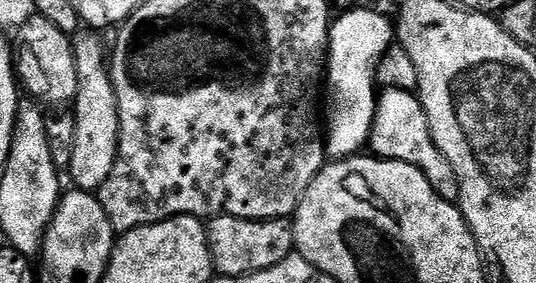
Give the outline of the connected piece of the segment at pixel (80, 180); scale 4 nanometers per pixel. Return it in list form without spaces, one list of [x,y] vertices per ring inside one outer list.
[[[79,36],[75,37],[72,44],[72,54],[76,60],[76,112],[74,111],[74,142],[66,172],[67,175],[72,175],[72,180],[76,183],[73,185],[77,189],[96,190],[110,174],[116,160],[120,123],[116,109],[116,91],[112,88],[112,77],[100,44],[92,36]]]

